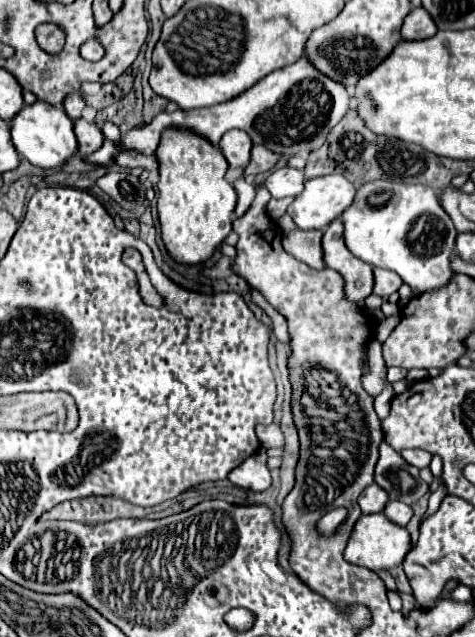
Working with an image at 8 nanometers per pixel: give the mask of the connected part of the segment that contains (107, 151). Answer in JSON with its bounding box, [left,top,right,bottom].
[85,139,115,165]

